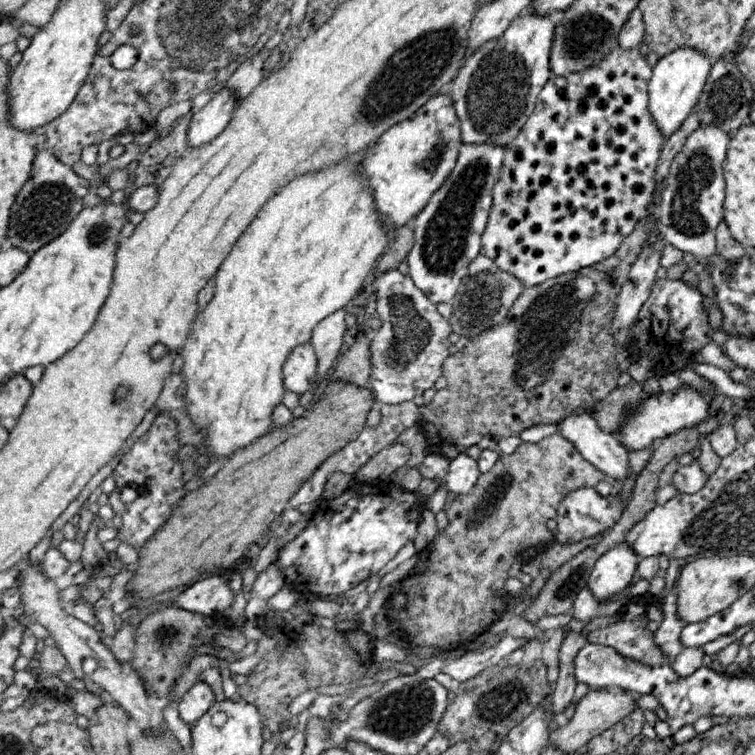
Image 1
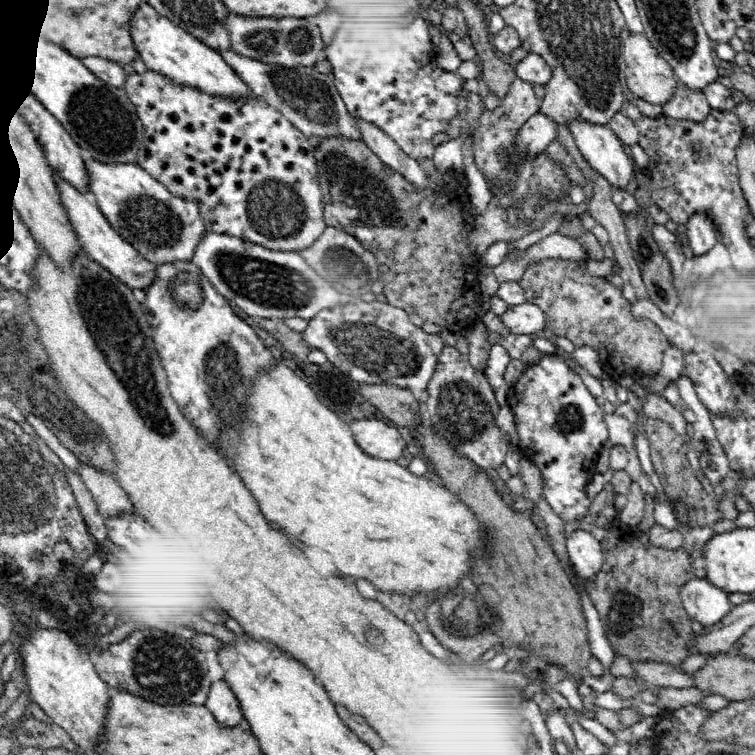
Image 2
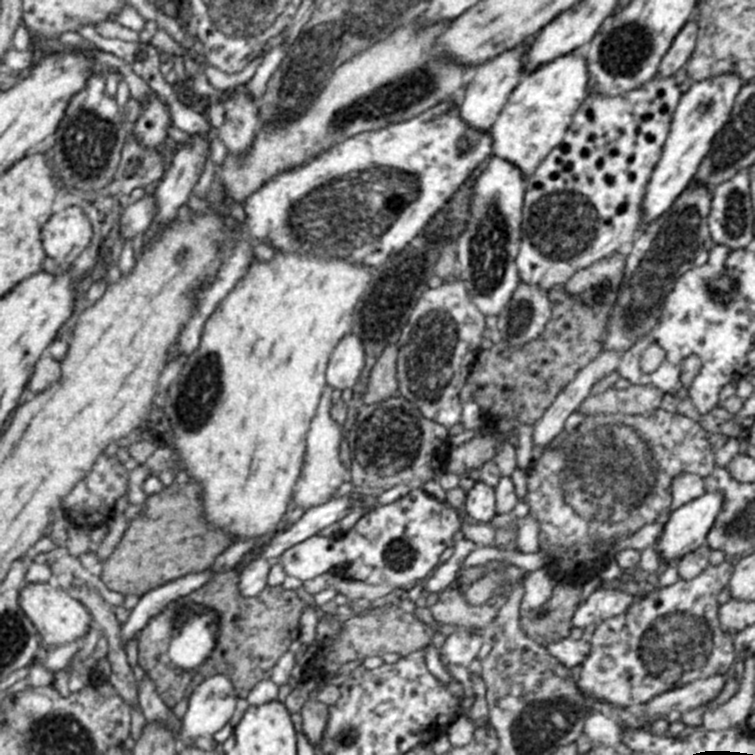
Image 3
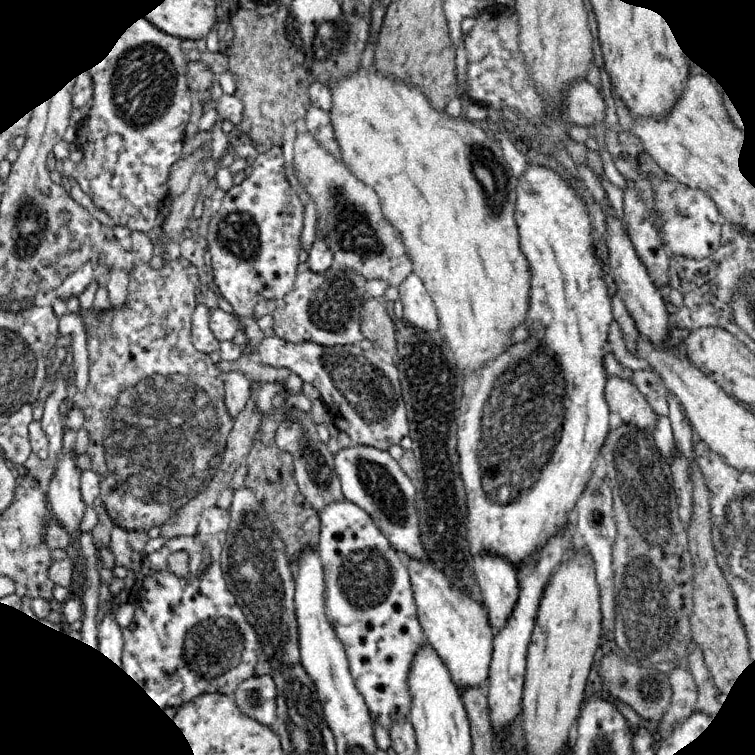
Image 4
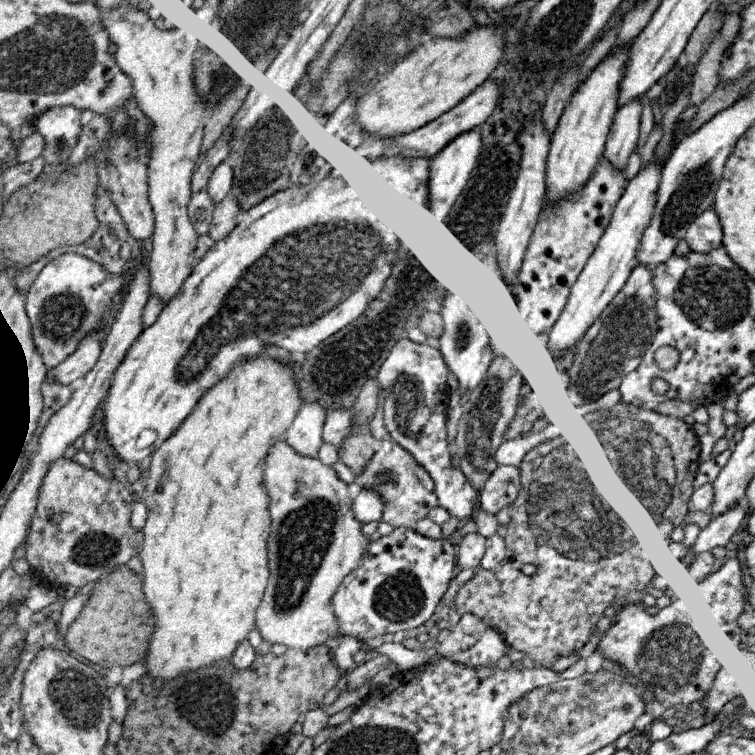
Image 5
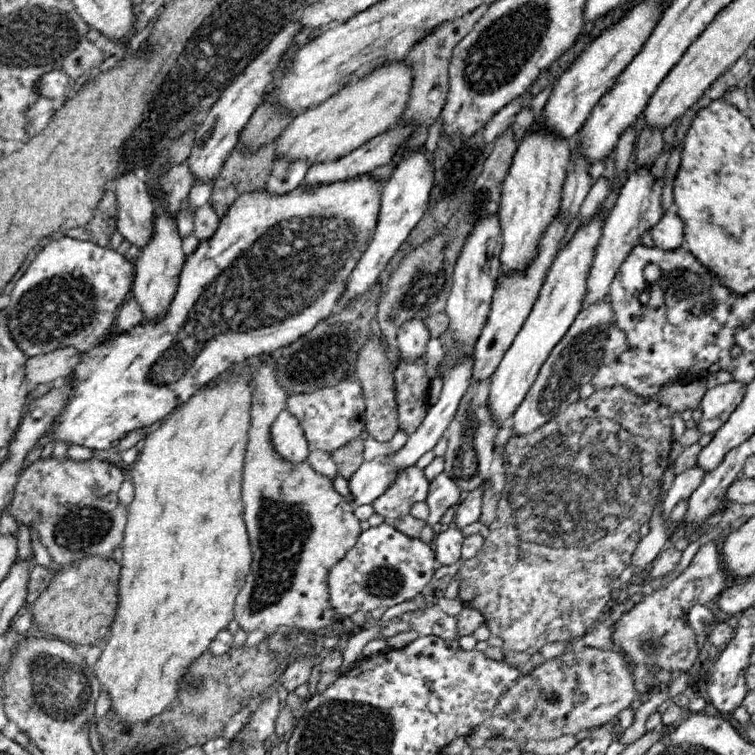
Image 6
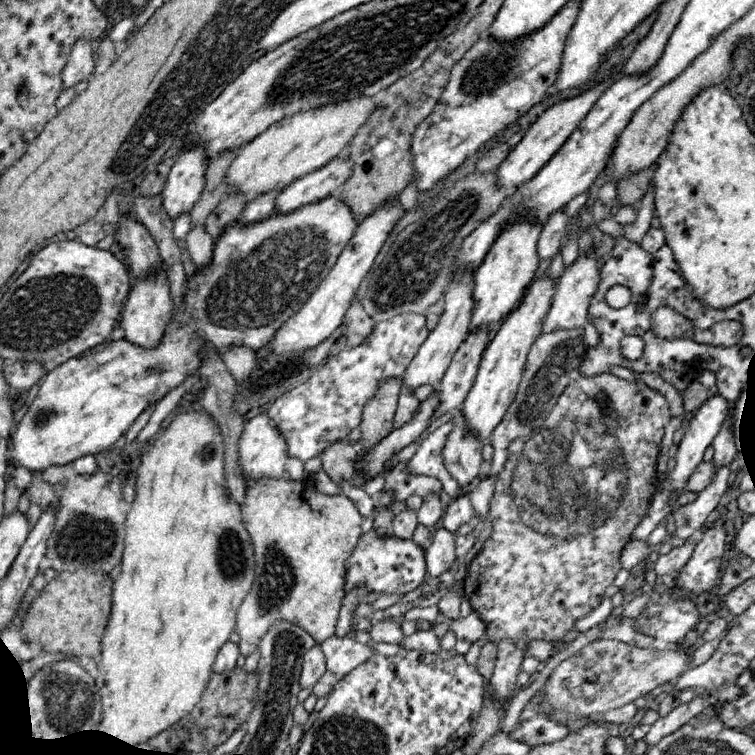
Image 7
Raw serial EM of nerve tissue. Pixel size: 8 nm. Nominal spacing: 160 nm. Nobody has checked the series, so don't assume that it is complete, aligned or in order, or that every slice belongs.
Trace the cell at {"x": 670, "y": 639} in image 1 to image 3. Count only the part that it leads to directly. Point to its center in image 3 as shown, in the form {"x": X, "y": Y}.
{"x": 733, "y": 616}

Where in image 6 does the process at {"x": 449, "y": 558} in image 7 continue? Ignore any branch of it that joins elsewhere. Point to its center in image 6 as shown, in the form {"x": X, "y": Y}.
{"x": 450, "y": 542}

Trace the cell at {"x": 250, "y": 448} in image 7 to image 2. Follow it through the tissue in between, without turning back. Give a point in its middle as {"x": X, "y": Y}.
{"x": 378, "y": 437}

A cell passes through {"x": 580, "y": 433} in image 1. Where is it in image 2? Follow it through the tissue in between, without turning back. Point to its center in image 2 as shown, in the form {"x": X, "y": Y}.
{"x": 533, "y": 138}

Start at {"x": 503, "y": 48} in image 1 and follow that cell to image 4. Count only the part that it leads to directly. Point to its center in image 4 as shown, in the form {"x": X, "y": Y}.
{"x": 454, "y": 625}

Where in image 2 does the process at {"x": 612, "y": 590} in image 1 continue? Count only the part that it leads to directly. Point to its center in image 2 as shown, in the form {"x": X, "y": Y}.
{"x": 598, "y": 142}

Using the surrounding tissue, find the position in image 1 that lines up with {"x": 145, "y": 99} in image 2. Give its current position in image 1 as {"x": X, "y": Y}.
{"x": 610, "y": 87}

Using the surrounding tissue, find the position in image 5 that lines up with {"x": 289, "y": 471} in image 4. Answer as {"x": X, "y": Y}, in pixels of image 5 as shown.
{"x": 520, "y": 388}

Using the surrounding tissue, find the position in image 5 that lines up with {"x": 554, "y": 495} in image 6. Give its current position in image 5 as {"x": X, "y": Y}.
{"x": 570, "y": 508}

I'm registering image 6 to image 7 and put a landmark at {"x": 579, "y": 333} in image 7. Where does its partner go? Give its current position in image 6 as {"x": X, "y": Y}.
{"x": 586, "y": 342}

